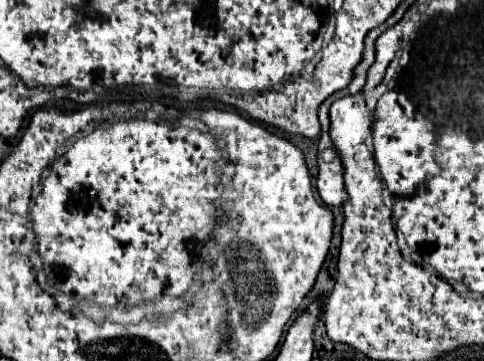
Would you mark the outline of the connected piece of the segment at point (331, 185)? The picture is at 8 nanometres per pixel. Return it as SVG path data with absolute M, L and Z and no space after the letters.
M319 158L317 192L327 206L341 208L347 202L347 194L345 194L345 186L343 186L343 168L325 166L325 162Z

